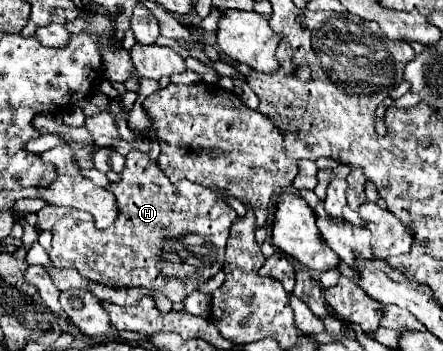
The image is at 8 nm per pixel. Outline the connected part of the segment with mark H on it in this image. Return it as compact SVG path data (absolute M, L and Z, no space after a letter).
M130 150L124 158L126 158L126 164L124 164L124 170L120 172L120 180L108 186L118 206L116 222L106 230L98 230L90 214L68 212L52 226L54 238L52 238L52 248L48 256L56 268L76 268L78 274L82 274L84 278L102 282L104 286L148 288L148 290L156 290L164 294L172 302L182 302L190 292L194 292L200 284L204 284L208 278L216 276L222 270L224 248L226 248L228 232L236 218L236 212L232 206L226 204L224 198L220 198L210 188L192 184L186 179L180 180L178 184L170 184L166 174L160 170L158 162L154 162L144 152Z

